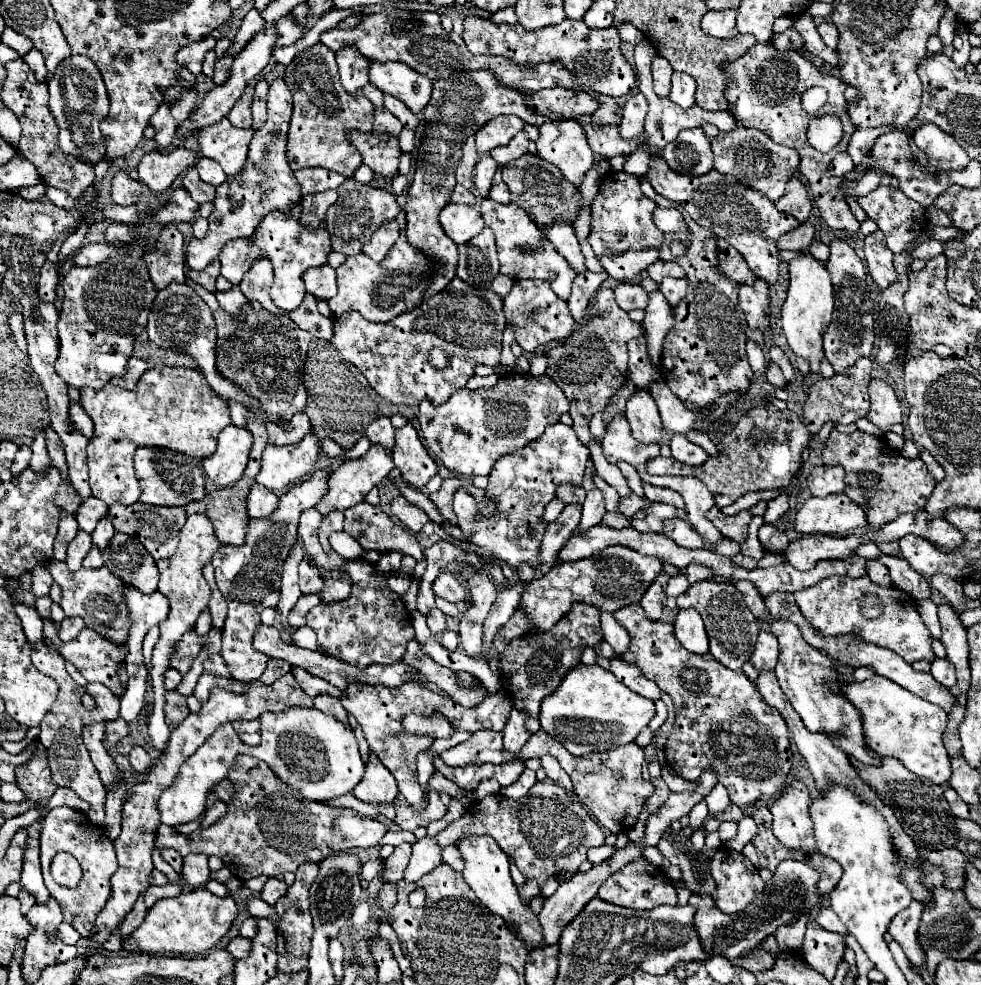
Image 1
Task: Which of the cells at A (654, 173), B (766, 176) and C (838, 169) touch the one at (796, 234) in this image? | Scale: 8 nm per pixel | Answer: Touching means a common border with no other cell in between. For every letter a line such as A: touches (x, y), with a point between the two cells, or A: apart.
A: touches (784, 234)
B: apart
C: apart

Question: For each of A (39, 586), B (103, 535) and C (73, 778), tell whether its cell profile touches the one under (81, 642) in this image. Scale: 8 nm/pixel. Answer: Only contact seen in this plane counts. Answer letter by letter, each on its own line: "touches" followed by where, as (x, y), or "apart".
A: apart
B: apart
C: touches (60, 655)

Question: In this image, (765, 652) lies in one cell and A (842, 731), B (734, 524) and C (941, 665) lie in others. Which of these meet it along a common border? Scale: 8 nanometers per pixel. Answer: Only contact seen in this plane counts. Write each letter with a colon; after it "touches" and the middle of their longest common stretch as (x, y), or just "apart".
A: touches (778, 645)
B: apart
C: apart

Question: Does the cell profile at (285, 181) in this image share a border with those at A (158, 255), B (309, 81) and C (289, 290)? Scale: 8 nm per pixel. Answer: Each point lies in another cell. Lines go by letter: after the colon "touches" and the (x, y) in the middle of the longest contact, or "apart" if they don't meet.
A: touches (184, 256)
B: touches (288, 124)
C: touches (257, 226)

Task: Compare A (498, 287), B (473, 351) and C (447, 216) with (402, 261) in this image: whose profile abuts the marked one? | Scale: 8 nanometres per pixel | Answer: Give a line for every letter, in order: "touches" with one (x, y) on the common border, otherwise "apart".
A: apart
B: touches (379, 322)
C: apart

